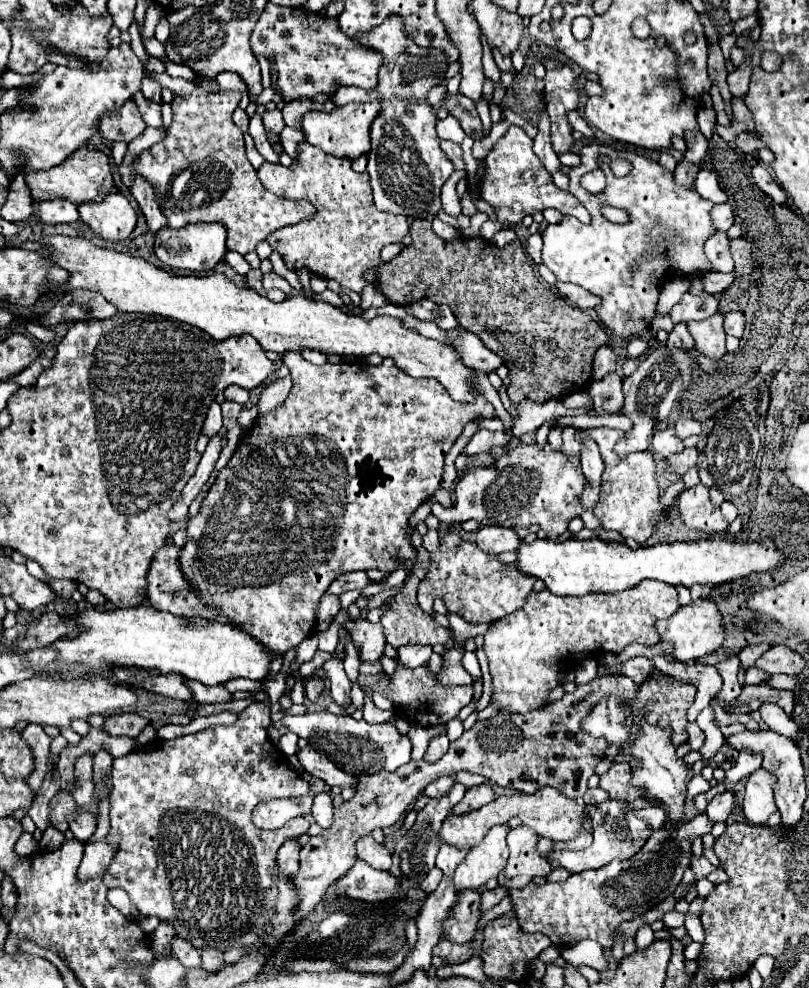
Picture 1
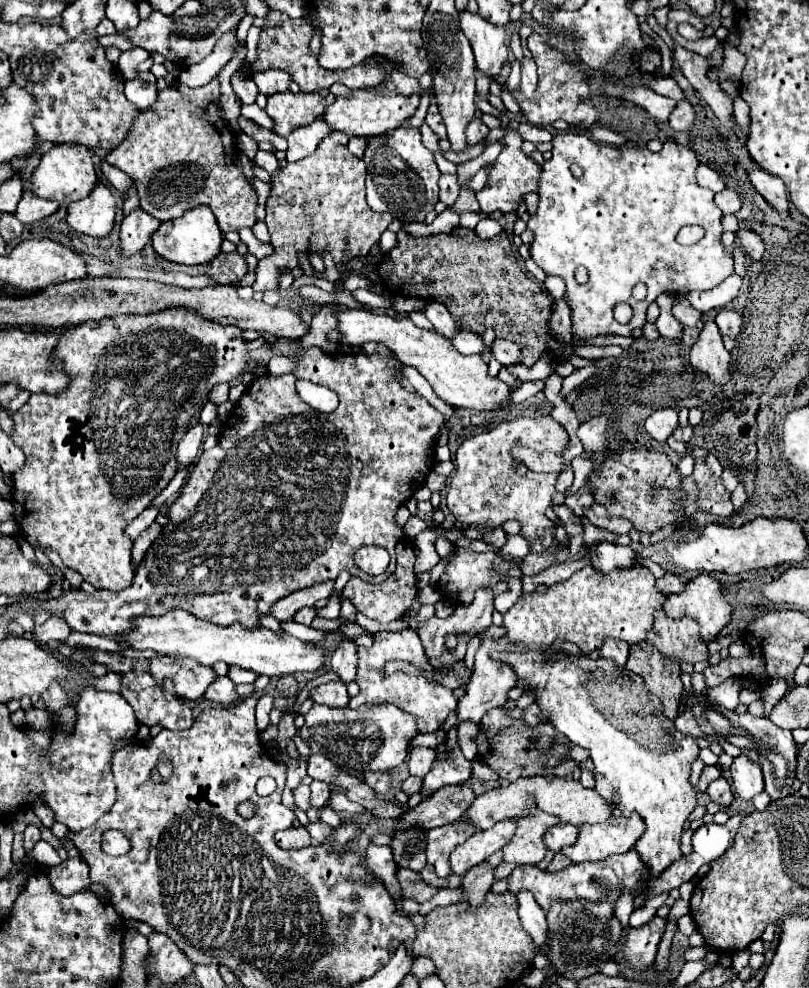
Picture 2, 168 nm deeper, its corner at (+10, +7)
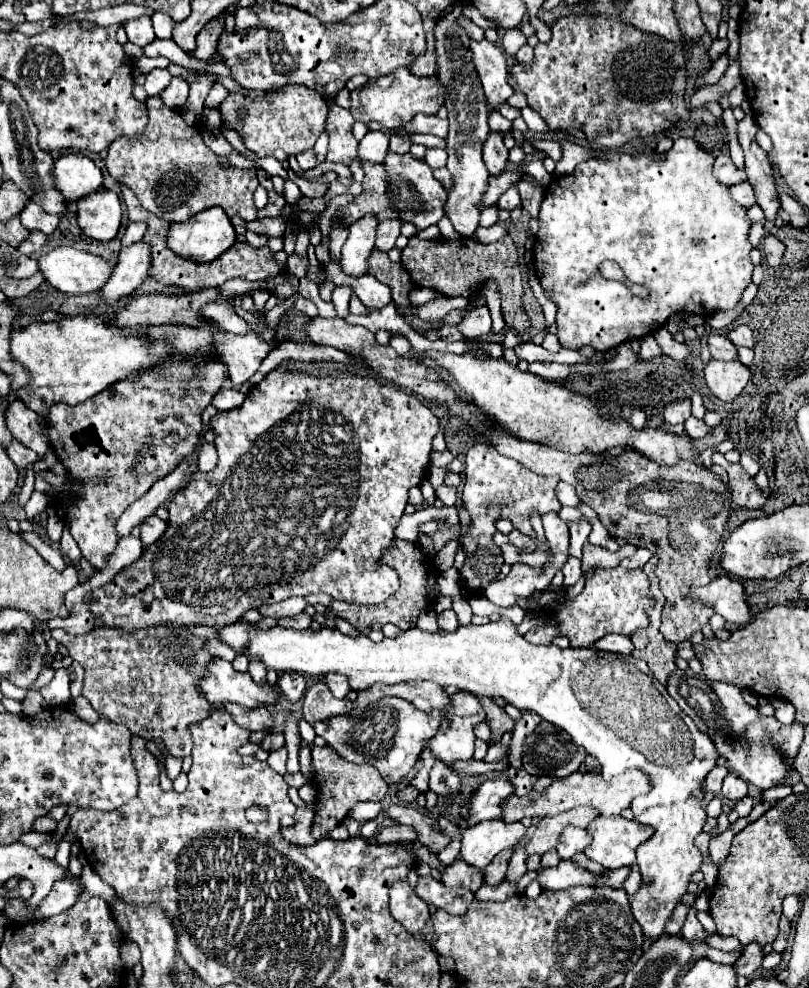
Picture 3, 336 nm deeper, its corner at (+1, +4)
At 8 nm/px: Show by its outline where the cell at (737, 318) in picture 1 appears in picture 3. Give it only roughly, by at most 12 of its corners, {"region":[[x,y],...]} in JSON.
{"region":[[738,325],[728,333],[736,347],[754,347],[752,329]]}

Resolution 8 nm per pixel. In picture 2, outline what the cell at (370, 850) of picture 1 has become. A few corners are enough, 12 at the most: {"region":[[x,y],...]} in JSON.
{"region":[[369,844],[365,862],[395,900],[399,882],[397,864],[389,846]]}

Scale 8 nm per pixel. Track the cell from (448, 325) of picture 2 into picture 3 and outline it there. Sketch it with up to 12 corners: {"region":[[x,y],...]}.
{"region":[[488,307],[468,313],[458,329],[468,339],[488,335],[492,317]]}

